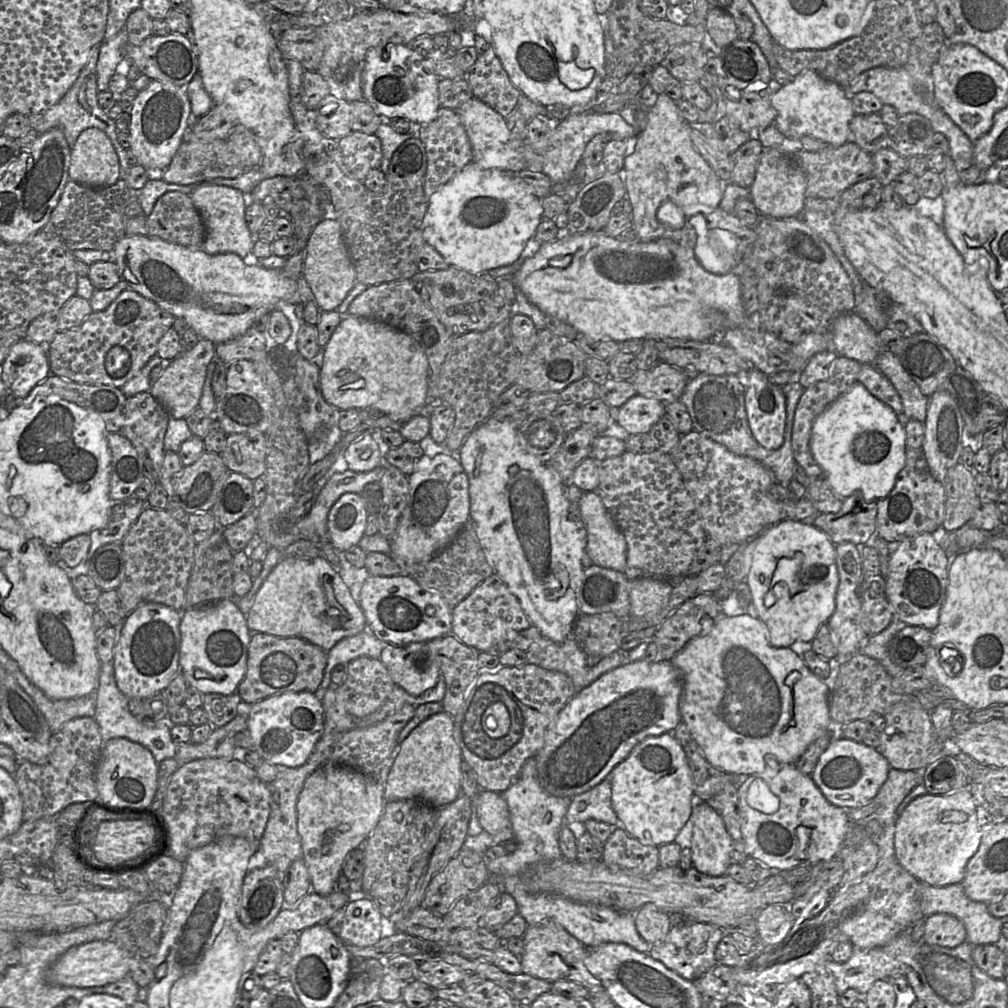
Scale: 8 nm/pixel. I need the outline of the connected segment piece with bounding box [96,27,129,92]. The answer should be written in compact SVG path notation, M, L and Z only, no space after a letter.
M125 27L110 41L101 43L96 66L99 92L109 89L111 77L116 73L118 64L125 58L125 47L128 43Z

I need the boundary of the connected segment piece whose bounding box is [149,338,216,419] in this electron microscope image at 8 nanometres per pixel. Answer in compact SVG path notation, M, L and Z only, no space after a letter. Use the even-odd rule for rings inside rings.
M200 338L196 345L185 349L171 360L159 379L151 386L150 394L162 404L169 417L175 419L186 418L198 407L207 374L207 367L216 356L215 345L210 340Z

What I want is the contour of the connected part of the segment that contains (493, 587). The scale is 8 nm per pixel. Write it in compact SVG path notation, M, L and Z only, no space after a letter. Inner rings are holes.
M493 573L453 608L451 635L479 652L495 653L498 643L513 640L520 631L531 625L518 598L505 582Z

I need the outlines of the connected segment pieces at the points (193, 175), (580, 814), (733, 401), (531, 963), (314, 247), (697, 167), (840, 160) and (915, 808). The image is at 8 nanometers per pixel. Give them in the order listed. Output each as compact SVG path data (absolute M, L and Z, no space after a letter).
M189 129L170 165L162 172L161 180L177 185L197 185L215 178L237 178L247 170L238 156L229 150L227 139L199 142Z
M609 778L587 792L571 798L564 825L585 823L589 819L616 826L620 823L612 808L612 789Z
M700 373L697 377L688 381L680 400L687 407L695 431L722 444L736 455L755 459L773 473L776 483L788 486L790 481L794 479L797 467L801 467L793 455L792 430L795 411L804 388L799 382L795 382L782 386L782 391L786 397L787 412L785 439L782 446L774 450L762 447L751 432L745 405L746 388L738 376Z
M542 922L528 926L524 936L524 954L521 957L523 974L549 982L570 981L581 984L589 992L605 990L602 982L590 973L585 965L590 950L562 926L554 922Z
M324 218L311 232L303 266L303 278L311 289L320 311L336 310L356 283L355 267L337 219Z
M656 94L655 103L648 112L645 129L635 139L627 142L629 150L622 174L626 198L632 206L633 227L639 241L669 239L679 242L683 239L682 229L674 229L657 218L659 207L666 201L673 201L681 208L685 214L685 223L696 214L708 214L720 206L725 183L694 147L688 122L670 97Z
M785 138L777 148L788 155L805 173L806 197L837 200L845 190L854 184L873 177L872 155L865 152L854 141L848 141L839 147L826 145L824 149L818 151L806 151L799 141Z
M968 790L942 796L927 794L915 799L896 823L895 855L898 863L922 883L932 886L961 883L967 863L978 850L981 840L977 807Z

